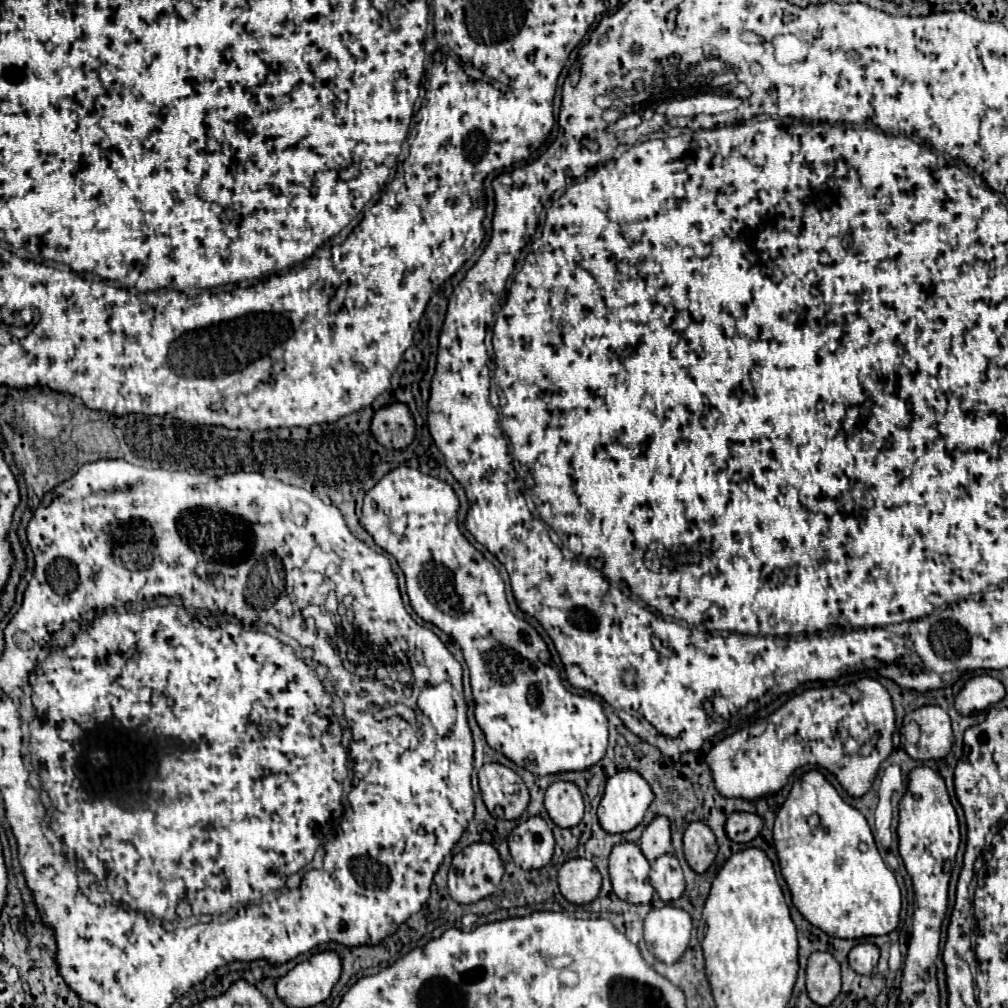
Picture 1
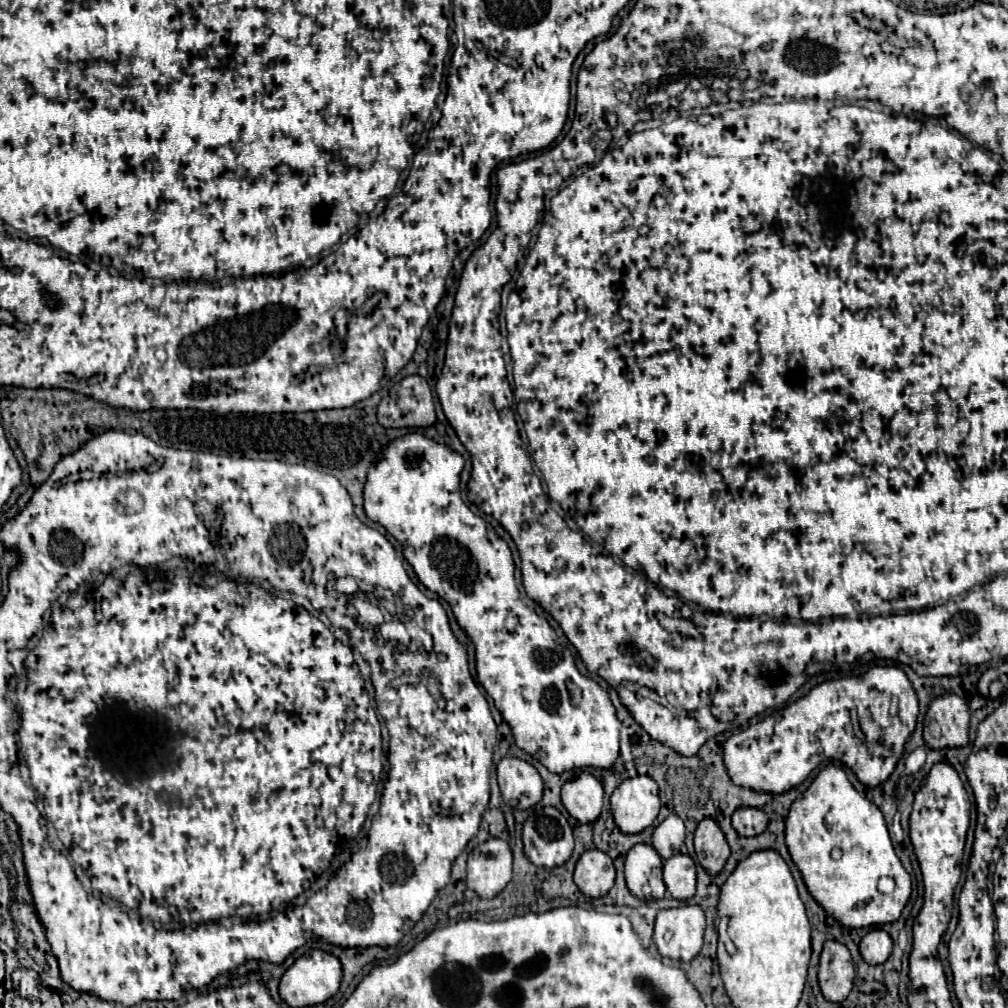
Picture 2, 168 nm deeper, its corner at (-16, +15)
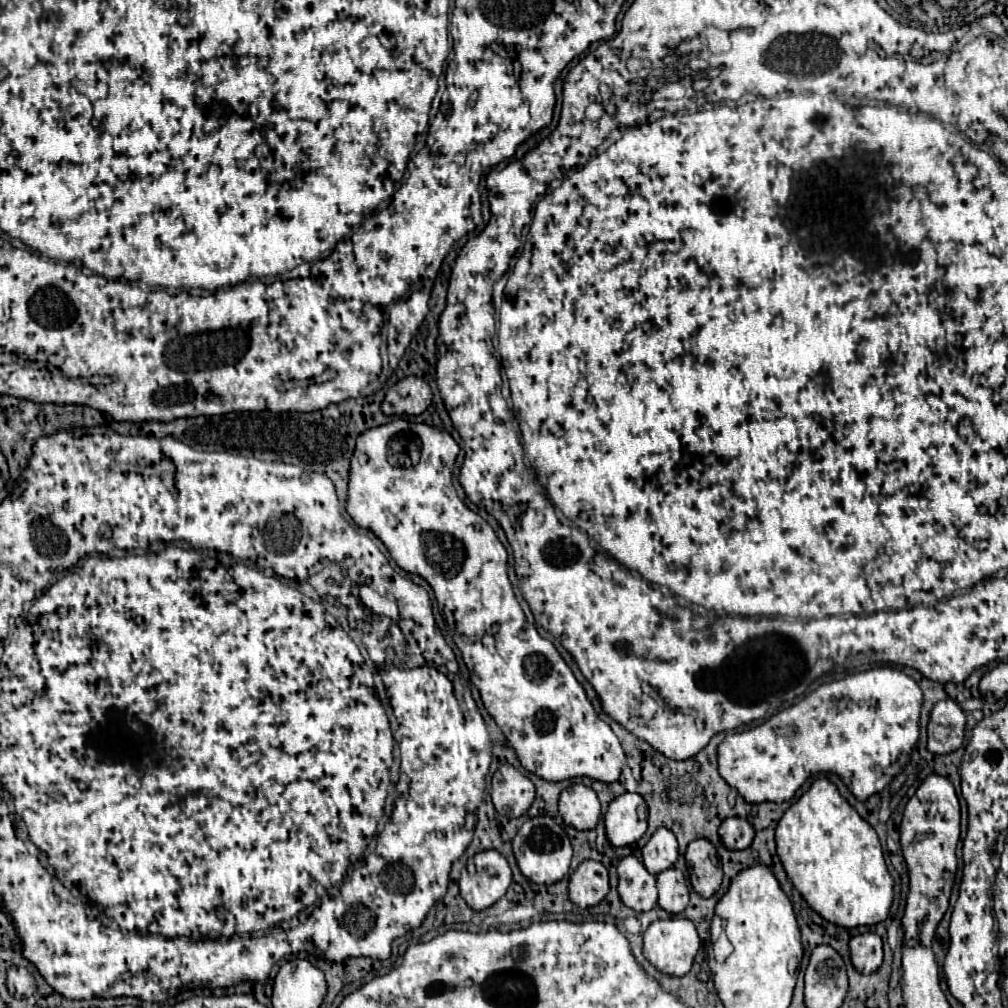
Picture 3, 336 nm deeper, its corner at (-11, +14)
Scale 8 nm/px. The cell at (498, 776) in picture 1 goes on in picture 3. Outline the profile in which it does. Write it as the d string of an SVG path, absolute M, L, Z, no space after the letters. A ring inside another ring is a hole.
M503 764L493 774L491 784L491 798L497 812L505 812L509 816L523 816L535 800L535 786L533 782L519 772L511 764Z

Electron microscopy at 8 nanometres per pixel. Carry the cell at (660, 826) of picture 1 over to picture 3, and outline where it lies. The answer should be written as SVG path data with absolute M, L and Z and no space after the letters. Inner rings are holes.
M657 828L655 834L649 838L649 842L641 850L643 864L651 874L659 874L673 866L677 860L677 838L669 828Z

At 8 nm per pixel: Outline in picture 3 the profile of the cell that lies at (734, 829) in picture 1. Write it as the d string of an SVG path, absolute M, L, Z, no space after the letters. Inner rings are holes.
M731 816L731 818L727 818L719 826L719 836L721 836L721 842L727 848L731 848L731 850L743 850L743 848L751 846L755 830L753 830L753 826L745 818Z

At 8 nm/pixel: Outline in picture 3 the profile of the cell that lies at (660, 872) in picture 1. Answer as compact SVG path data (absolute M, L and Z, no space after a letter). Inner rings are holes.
M667 868L657 874L657 890L659 890L659 906L671 914L679 914L685 910L689 902L687 880L681 870Z

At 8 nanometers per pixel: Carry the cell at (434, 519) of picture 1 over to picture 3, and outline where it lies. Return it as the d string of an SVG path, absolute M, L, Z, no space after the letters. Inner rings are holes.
M401 418L401 420L393 420L393 422L385 424L385 426L377 426L373 430L367 430L367 434L361 434L359 436L355 454L351 458L347 512L351 514L351 518L355 520L357 526L361 526L361 528L367 526L371 532L375 532L375 536L381 538L381 542L387 546L391 558L405 572L417 574L417 576L421 576L423 580L429 582L429 586L433 588L435 598L439 602L439 608L449 608L453 612L453 616L455 616L455 638L453 640L455 640L457 648L463 654L463 662L469 668L471 682L479 688L481 700L483 700L487 712L493 716L493 720L497 722L497 726L507 736L507 742L517 752L517 758L523 764L523 768L529 770L529 772L533 772L533 774L537 774L543 780L549 780L549 782L559 782L559 780L567 780L567 778L575 778L575 776L587 776L587 778L601 780L601 782L615 782L619 778L619 774L621 774L621 768L623 768L623 748L621 748L617 736L613 734L613 730L609 728L609 724L605 724L603 720L599 720L599 714L595 712L593 704L589 702L583 686L577 682L577 678L573 676L571 668L565 664L565 660L561 658L561 654L557 652L557 648L553 646L553 642L541 638L539 632L535 630L535 626L533 624L527 624L525 614L523 614L523 610L521 610L521 606L519 606L519 602L517 602L517 598L513 594L511 582L507 578L507 550L505 550L505 546L499 542L499 538L493 532L493 528L481 516L477 516L475 512L471 512L459 500L459 496L457 496L457 492L453 488L451 466L455 464L457 454L459 454L457 442L449 434L443 434L443 432L439 432L439 430L427 426L427 424L415 424L415 422L407 422L407 420Z

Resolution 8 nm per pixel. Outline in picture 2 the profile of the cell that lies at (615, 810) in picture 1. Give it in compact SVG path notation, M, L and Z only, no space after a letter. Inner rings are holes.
M648 775L626 779L616 787L610 803L616 827L624 835L640 833L650 827L658 817L658 785Z

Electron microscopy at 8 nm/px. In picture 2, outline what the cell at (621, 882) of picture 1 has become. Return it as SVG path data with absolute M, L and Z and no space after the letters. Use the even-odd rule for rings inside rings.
M634 845L624 861L628 891L638 899L662 899L666 893L662 881L662 859L652 845Z

